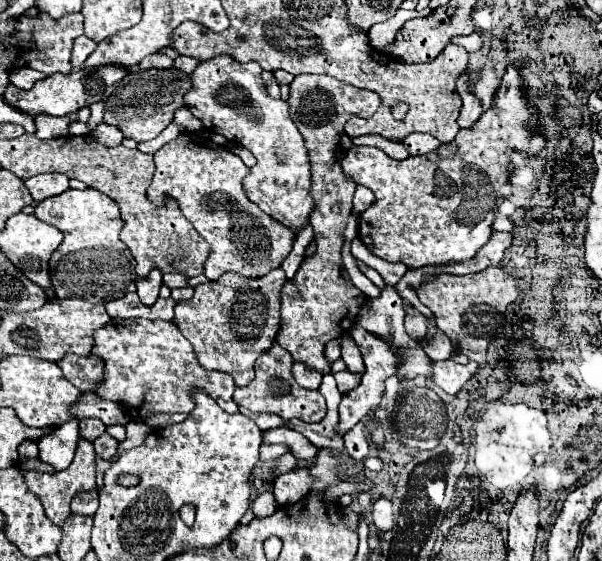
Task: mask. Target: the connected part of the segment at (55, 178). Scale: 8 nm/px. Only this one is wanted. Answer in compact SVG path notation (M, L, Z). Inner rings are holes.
M39 174L25 180L25 186L35 202L43 202L45 198L59 196L69 188L69 178L63 174Z

